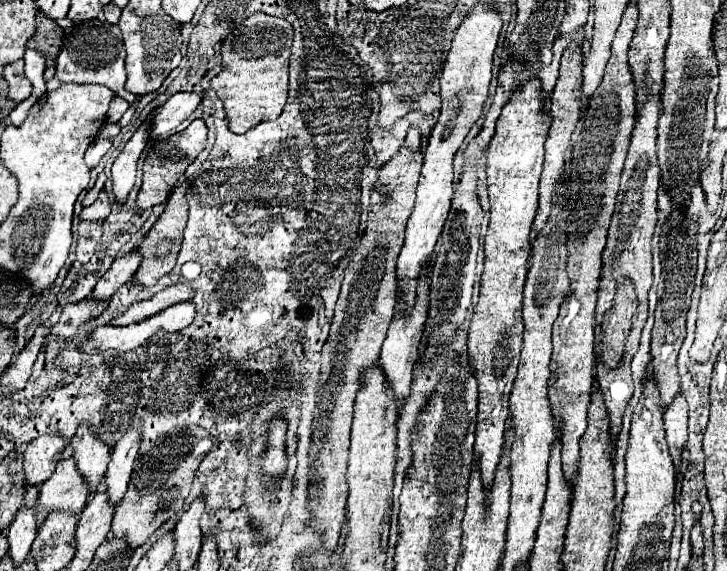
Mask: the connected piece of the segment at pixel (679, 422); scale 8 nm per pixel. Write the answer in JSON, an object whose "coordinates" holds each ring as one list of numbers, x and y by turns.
{"coordinates":[[679,393,669,407,665,407,665,431,667,431,667,443,673,463,679,463,681,449,687,443,687,401,683,393]]}

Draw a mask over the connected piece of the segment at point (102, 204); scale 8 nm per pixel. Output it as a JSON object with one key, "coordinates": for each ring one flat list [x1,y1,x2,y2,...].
{"coordinates":[[107,191,99,193,97,203,93,203,91,207,85,207,81,211,81,219,89,219,89,221,101,221,111,213,111,205,109,205,109,195]]}

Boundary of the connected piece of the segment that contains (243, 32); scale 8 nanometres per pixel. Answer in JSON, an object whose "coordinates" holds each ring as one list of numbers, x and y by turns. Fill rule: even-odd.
{"coordinates":[[265,13,251,15,245,19,241,29,233,29,233,33,223,41,223,71,211,79,211,89,223,101,229,129,233,133,247,133,261,121,271,121,281,115,287,101,291,43,291,23,283,17,271,17]]}

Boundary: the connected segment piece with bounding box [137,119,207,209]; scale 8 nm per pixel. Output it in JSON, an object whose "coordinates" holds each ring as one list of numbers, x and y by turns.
{"coordinates":[[195,119,185,131,157,141,153,145,153,149,147,153,147,159,143,163,143,185,141,185,141,191,137,197,137,205,141,209,151,209,153,205,165,203,171,189,179,181,179,177,185,173,185,169,197,157,197,151,205,149,205,143,207,143,207,125,203,119]]}

